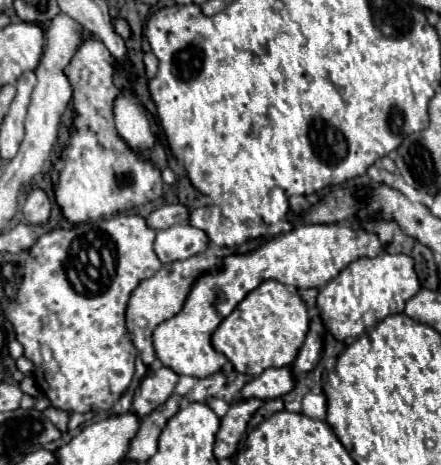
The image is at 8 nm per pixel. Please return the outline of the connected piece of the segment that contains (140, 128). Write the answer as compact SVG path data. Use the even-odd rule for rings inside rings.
M123 90L123 94L115 100L115 126L121 138L129 144L133 150L145 150L155 144L155 136L149 130L149 122L145 118L145 112L139 106L139 100Z

